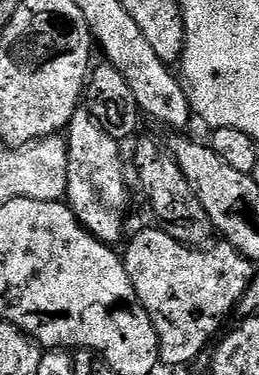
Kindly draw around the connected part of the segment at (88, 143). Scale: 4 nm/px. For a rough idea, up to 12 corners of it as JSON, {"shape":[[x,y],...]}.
{"shape":[[85,108],[64,137],[68,205],[107,244],[122,234],[117,137]]}

